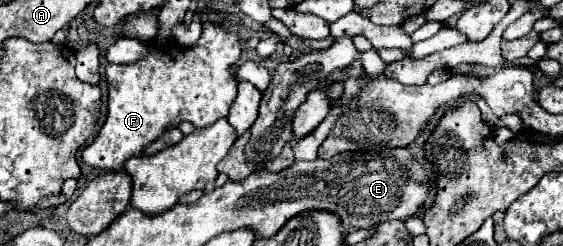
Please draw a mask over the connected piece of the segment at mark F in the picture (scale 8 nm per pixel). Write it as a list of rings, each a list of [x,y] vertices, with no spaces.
[[[216,21],[202,23],[200,39],[186,47],[186,49],[172,49],[172,45],[154,45],[150,53],[136,63],[130,65],[114,65],[108,63],[106,67],[106,83],[108,83],[108,115],[106,123],[102,125],[98,137],[82,151],[82,161],[90,167],[108,169],[108,171],[122,171],[124,161],[130,157],[142,155],[144,147],[150,145],[156,137],[164,133],[164,129],[176,127],[178,121],[202,123],[202,127],[212,125],[214,121],[228,115],[232,101],[236,99],[236,79],[232,67],[238,63],[242,55],[242,39],[238,33],[228,31]]]

